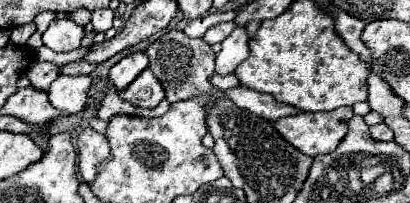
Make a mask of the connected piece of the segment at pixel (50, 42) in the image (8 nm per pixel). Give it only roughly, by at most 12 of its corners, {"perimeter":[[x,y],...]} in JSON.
{"perimeter":[[54,19],[42,35],[52,51],[72,51],[86,35],[70,19]]}

